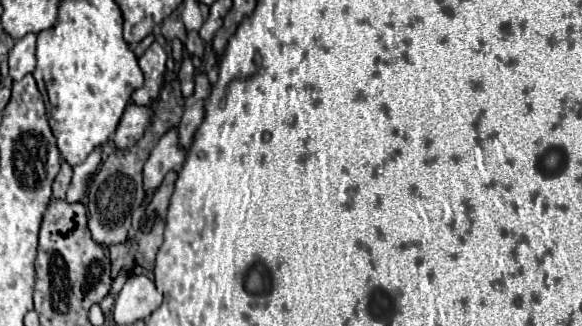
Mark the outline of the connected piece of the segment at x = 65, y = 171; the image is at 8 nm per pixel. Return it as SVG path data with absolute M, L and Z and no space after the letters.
M63 161L63 163L61 163L61 171L57 173L55 183L53 183L53 195L55 195L55 197L59 197L59 199L65 197L65 191L67 191L67 187L69 187L71 175L73 175L73 167L71 167L67 161Z

